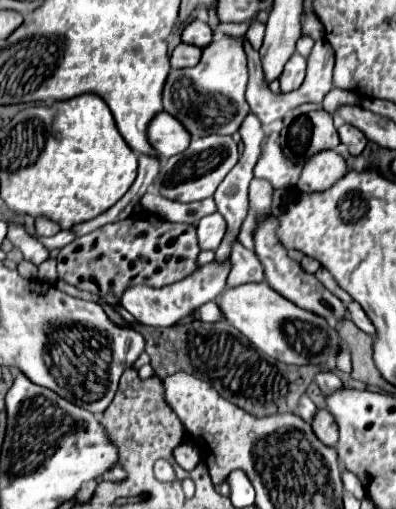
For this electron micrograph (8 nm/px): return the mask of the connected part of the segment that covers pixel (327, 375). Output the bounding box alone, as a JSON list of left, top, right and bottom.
[315,372,343,396]

